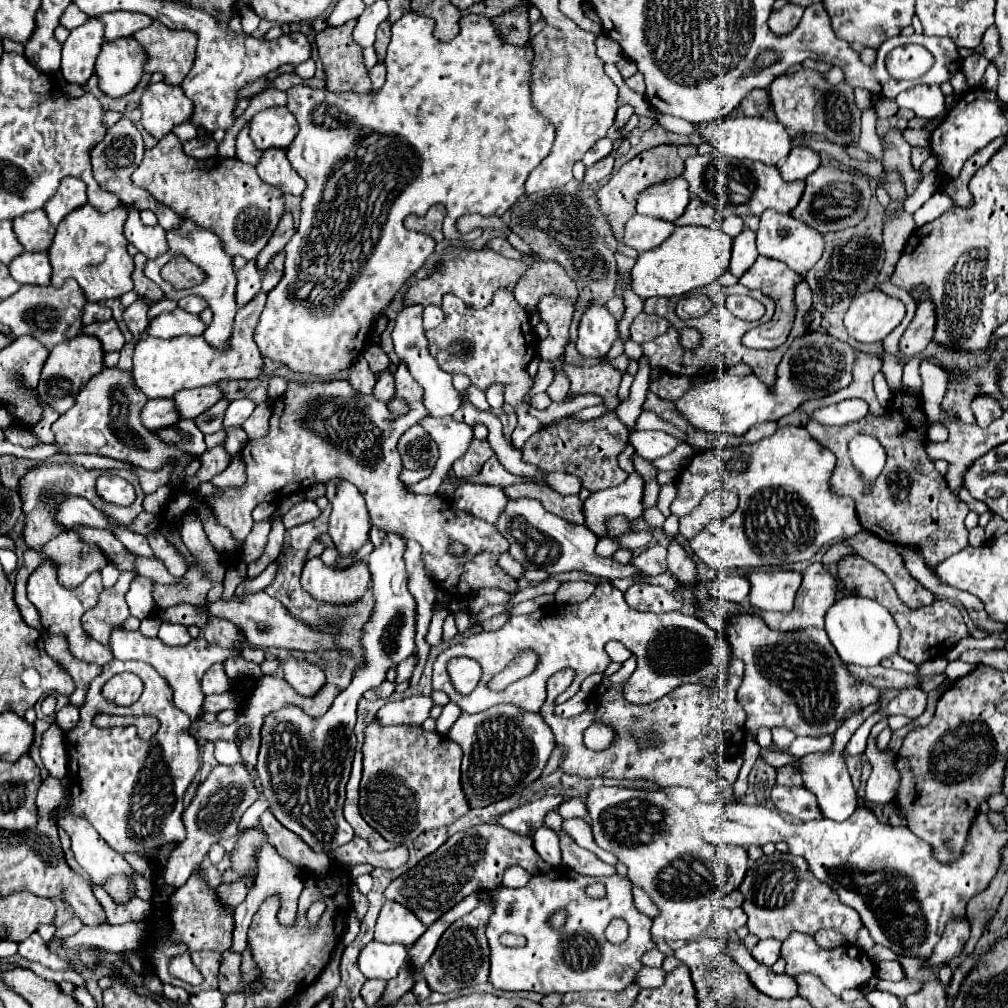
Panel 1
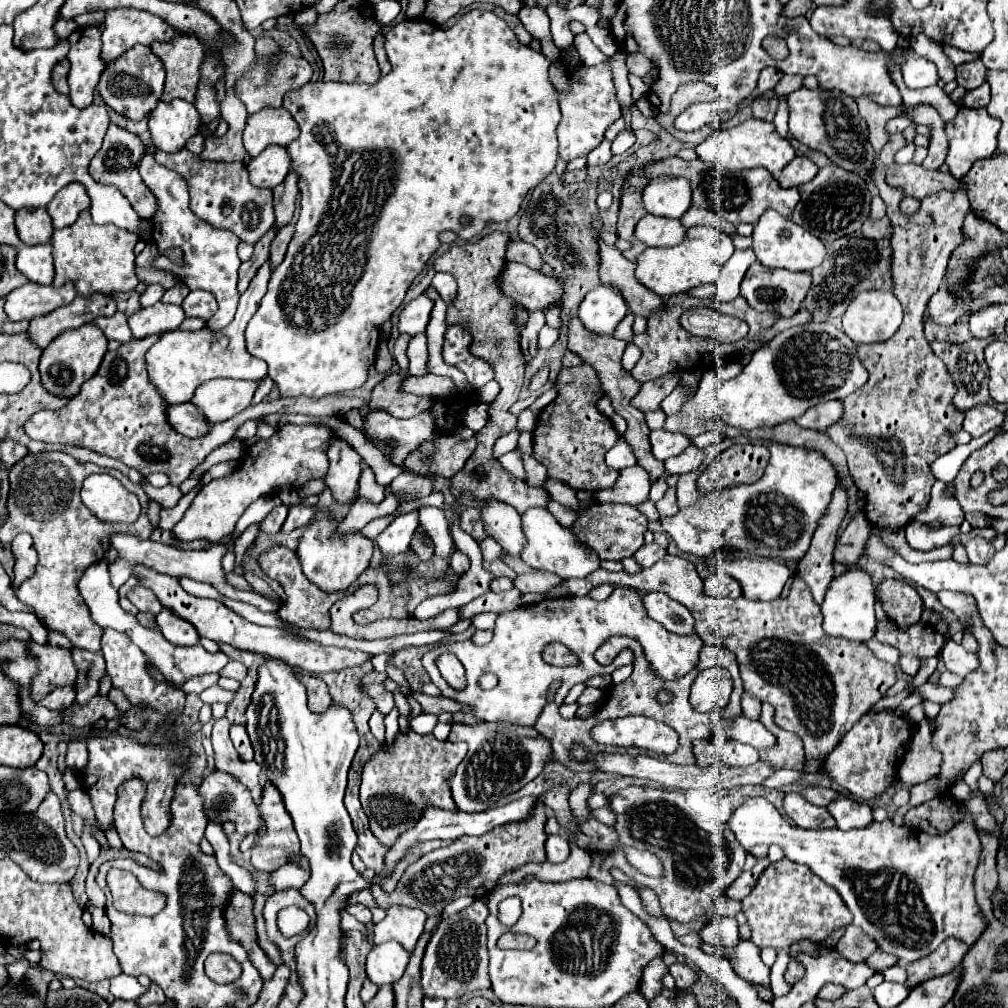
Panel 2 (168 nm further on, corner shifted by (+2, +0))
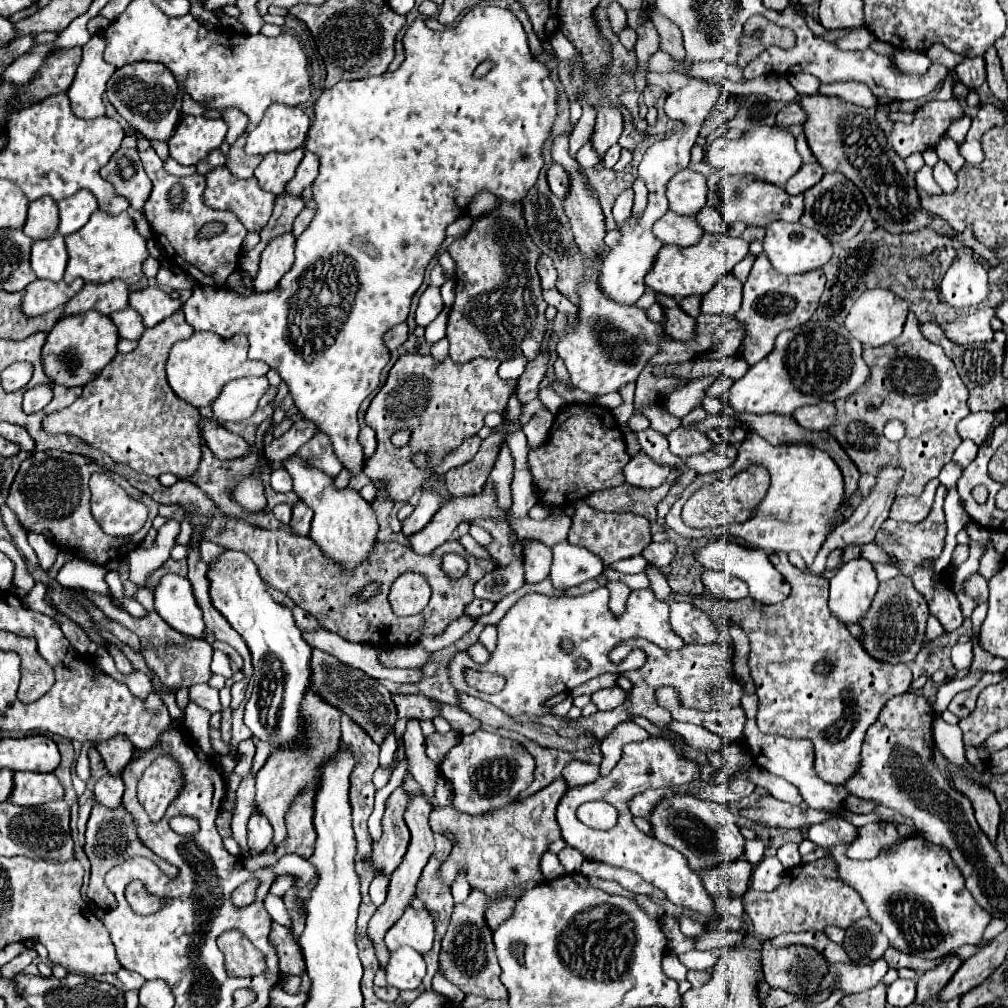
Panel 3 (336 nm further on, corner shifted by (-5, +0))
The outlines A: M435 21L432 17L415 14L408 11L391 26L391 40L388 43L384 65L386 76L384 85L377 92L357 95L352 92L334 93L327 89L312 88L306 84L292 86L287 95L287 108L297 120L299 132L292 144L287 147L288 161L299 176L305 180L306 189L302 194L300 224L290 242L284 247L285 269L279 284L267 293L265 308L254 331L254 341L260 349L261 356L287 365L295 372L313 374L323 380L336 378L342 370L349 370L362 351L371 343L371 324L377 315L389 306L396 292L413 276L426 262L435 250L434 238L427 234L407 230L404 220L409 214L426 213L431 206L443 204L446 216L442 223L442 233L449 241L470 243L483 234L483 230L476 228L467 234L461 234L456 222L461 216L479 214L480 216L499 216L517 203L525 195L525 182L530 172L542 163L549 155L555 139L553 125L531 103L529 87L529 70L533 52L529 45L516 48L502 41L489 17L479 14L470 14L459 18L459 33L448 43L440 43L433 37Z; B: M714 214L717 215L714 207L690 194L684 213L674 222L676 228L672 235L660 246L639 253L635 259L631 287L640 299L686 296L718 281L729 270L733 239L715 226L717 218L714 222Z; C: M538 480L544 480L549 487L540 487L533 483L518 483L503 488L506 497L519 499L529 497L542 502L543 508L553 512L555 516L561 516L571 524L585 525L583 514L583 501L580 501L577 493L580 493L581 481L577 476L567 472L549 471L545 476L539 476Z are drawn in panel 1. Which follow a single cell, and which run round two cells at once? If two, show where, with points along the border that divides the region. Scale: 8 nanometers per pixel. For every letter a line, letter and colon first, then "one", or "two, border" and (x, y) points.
A: one
B: two, border (714, 226), (688, 224), (676, 227)
C: two, border (549, 487), (562, 494), (576, 494)

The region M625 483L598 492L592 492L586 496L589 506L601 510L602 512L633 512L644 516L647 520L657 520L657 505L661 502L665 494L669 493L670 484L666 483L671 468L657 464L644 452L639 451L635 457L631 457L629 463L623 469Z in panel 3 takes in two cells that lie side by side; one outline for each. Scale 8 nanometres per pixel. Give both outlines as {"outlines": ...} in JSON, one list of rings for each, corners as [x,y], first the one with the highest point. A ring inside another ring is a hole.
{"outlines":[[[[639,451],[635,457],[631,457],[629,463],[623,469],[625,483],[631,487],[651,490],[660,488],[666,483],[671,468],[657,464],[644,452]]],[[[623,483],[616,488],[592,492],[584,500],[589,506],[602,512],[633,512],[652,521],[657,520],[657,505],[669,493],[669,489],[669,483],[651,490]]]]}

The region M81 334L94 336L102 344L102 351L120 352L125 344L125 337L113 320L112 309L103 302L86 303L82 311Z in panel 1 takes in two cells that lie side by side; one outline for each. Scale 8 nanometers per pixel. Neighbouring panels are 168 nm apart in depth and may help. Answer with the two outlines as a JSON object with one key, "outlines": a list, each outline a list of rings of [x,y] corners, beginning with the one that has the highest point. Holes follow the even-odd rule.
{"outlines":[[[[103,302],[86,303],[81,316],[82,325],[113,319],[112,309],[109,306],[105,306]]],[[[113,319],[105,322],[93,322],[93,324],[83,325],[81,334],[94,336],[102,344],[102,351],[120,352],[125,344],[125,337],[118,328],[118,324]]]]}

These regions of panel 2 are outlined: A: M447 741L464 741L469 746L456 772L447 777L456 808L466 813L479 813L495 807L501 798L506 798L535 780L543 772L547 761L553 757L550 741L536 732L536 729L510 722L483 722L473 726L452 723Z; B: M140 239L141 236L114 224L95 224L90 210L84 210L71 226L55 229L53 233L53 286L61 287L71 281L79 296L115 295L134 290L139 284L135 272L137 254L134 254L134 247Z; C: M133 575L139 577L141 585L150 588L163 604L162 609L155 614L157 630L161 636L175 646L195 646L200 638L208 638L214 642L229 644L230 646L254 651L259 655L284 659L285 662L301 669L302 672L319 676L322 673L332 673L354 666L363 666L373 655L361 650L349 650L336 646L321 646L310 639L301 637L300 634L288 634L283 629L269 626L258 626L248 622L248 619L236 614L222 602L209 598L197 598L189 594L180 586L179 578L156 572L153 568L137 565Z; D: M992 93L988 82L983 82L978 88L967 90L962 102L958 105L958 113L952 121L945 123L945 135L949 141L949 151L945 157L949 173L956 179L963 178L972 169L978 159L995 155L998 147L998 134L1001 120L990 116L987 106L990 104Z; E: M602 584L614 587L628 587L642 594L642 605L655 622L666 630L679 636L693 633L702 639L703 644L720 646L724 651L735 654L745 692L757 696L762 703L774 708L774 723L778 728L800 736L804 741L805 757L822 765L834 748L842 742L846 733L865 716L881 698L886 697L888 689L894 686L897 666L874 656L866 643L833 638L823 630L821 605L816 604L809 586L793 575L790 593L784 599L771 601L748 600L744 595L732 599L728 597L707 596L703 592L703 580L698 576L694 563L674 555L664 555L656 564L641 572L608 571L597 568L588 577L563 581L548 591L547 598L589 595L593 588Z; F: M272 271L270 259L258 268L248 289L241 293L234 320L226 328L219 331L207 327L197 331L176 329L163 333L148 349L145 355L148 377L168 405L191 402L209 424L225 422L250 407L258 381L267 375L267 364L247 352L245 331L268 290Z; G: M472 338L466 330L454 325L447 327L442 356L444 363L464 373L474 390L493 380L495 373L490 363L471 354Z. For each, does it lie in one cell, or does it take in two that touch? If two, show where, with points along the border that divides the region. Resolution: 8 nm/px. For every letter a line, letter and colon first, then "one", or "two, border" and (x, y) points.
A: one
B: one
C: two, border (163, 607), (169, 607), (186, 619), (201, 636)
D: two, border (959, 107), (981, 106), (986, 108)
E: two, border (642, 594), (649, 591), (663, 591), (681, 603), (694, 618), (695, 632)
F: two, border (257, 381), (216, 377), (202, 383), (195, 390), (191, 401)
G: one

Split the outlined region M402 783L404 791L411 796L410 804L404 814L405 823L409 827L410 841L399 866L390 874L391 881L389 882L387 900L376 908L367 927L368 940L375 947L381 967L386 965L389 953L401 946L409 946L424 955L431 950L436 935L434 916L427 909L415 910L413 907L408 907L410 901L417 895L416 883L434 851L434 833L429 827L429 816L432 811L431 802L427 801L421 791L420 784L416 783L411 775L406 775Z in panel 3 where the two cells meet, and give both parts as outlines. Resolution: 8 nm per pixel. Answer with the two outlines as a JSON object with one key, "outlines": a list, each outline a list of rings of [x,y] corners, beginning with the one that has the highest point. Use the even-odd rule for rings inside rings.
{"outlines":[[[[406,775],[403,780],[404,791],[406,791],[410,796],[410,804],[407,811],[404,814],[404,820],[409,827],[410,841],[407,848],[407,852],[403,855],[402,861],[400,861],[399,866],[392,874],[390,874],[391,881],[389,882],[387,900],[383,902],[383,905],[376,908],[375,914],[368,922],[367,934],[368,940],[374,945],[376,951],[376,956],[380,962],[380,966],[384,967],[388,961],[389,950],[385,947],[384,936],[387,930],[401,918],[405,909],[408,908],[410,901],[416,897],[417,889],[416,883],[421,877],[423,868],[426,866],[429,857],[434,851],[434,833],[429,827],[429,816],[431,814],[430,801],[427,801],[425,795],[423,795],[420,784],[416,783],[412,779],[411,775]]],[[[408,907],[385,933],[385,947],[391,952],[401,946],[409,946],[424,955],[431,950],[436,935],[433,920],[434,916],[427,909]]]]}

